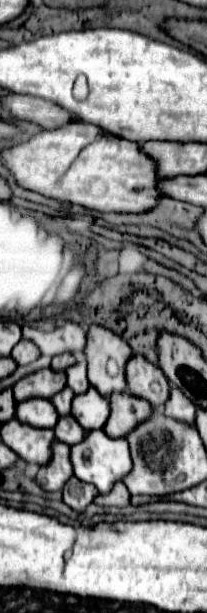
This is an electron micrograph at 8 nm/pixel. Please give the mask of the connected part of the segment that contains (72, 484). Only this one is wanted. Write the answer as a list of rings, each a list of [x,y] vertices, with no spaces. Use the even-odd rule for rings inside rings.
[[[71,477],[67,481],[67,485],[63,487],[63,503],[67,503],[77,513],[83,513],[93,503],[95,495],[97,495],[95,487],[91,487],[89,483],[83,483],[75,477]]]

